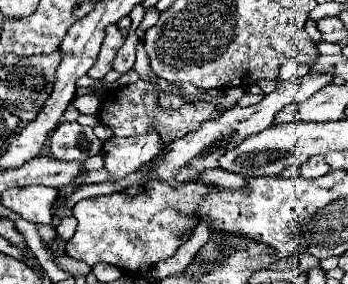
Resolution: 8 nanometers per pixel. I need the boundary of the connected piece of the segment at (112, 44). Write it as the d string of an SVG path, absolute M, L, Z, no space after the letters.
M109 26L107 28L107 36L105 36L105 40L101 44L101 52L97 56L97 62L89 70L89 76L91 78L103 78L111 70L111 64L113 64L119 48L123 44L125 44L125 36L119 32L119 28L117 26Z

